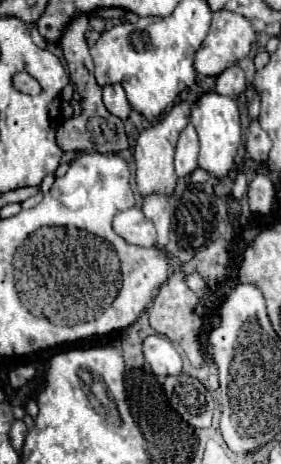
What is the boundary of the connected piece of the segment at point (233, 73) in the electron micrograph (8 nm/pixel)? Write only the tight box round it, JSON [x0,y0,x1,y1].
[216,64,246,96]

